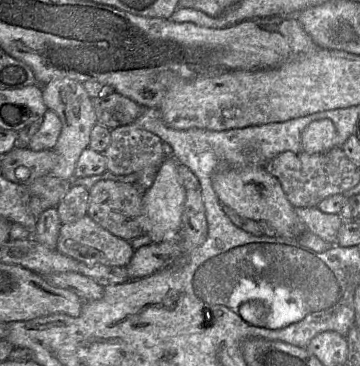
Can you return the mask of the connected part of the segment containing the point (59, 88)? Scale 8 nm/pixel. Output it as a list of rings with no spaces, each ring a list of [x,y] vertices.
[[[72,79],[52,80],[42,87],[42,92],[48,110],[55,112],[62,122],[61,134],[53,148],[58,155],[58,162],[49,174],[72,180],[77,161],[83,150],[89,147],[91,130],[97,124],[92,98],[88,95],[82,82]]]

